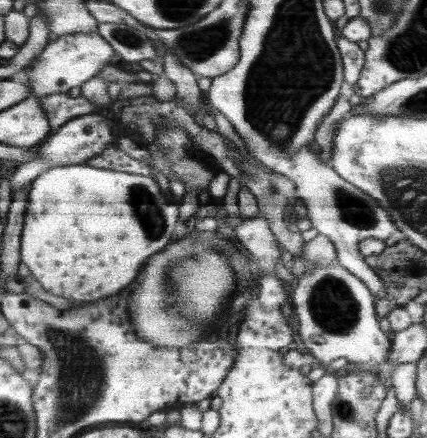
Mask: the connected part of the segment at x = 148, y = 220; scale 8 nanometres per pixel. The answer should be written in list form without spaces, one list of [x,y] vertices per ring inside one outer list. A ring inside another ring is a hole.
[[[69,165],[47,171],[33,182],[29,199],[31,203],[23,233],[23,261],[31,267],[33,275],[45,289],[75,301],[97,301],[111,297],[129,285],[139,275],[137,271],[141,271],[141,267],[149,261],[149,255],[155,255],[167,247],[180,213],[177,205],[171,203],[171,193],[161,195],[155,179],[91,165]]]

